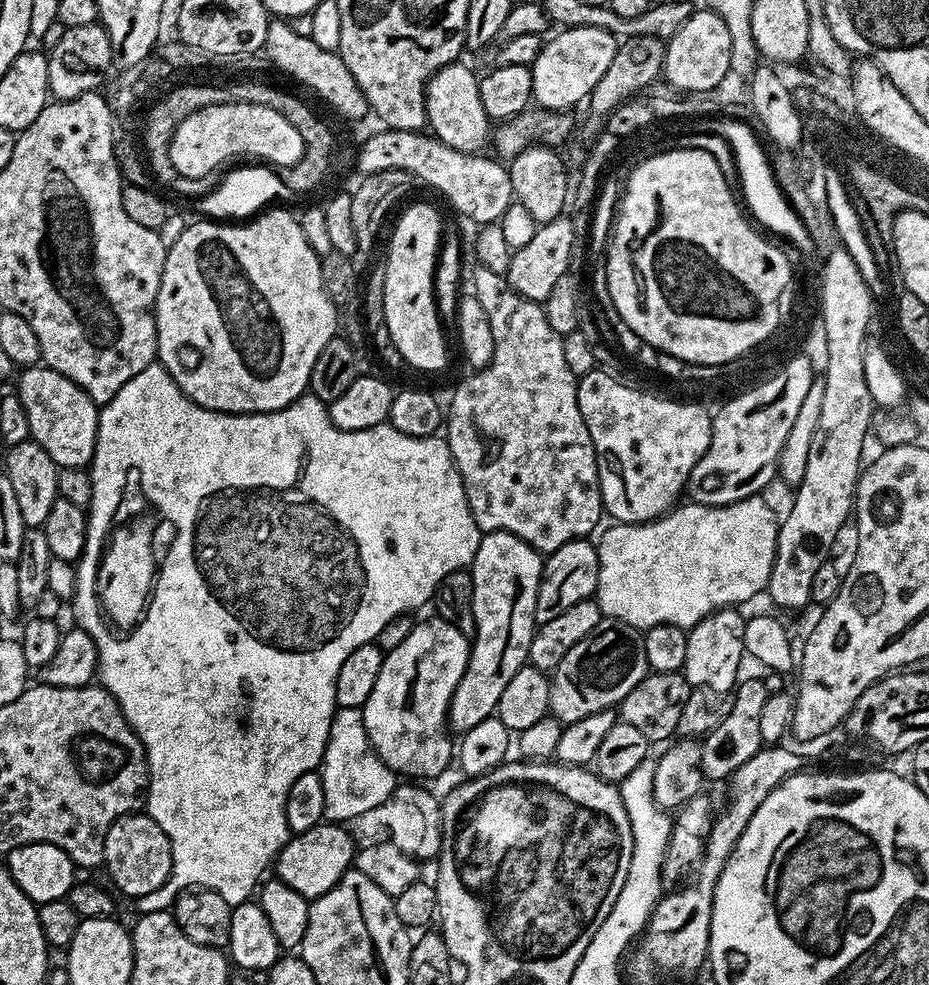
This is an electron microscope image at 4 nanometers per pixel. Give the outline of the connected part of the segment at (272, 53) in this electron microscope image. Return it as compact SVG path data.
M284 18L268 21L266 42L263 51L268 52L268 60L280 72L285 72L292 80L297 80L304 88L309 88L316 96L321 96L336 112L341 112L348 120L360 120L369 115L370 109L358 82L346 70L339 51L322 50L311 36L303 36L293 30L291 23Z

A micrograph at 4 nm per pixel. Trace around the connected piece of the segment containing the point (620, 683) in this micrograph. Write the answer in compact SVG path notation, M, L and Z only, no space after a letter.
M601 617L598 626L578 642L558 662L558 666L552 669L548 685L550 686L550 702L548 703L551 715L561 722L587 718L590 714L597 714L598 711L615 709L642 682L642 678L648 675L650 669L646 662L646 646L644 645L644 632L639 628L630 626L621 620L614 620L608 617Z

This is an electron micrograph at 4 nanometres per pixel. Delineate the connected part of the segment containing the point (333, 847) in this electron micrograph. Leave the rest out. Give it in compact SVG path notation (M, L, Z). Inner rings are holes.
M321 822L315 828L293 835L274 861L275 875L305 898L326 894L354 864L354 843L347 827Z

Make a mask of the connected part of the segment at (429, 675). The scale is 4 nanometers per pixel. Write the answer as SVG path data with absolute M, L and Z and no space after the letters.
M439 618L414 625L392 649L387 649L378 682L374 682L362 711L368 741L390 771L404 778L440 776L451 760L453 763L448 707L468 665L469 651L469 637Z

